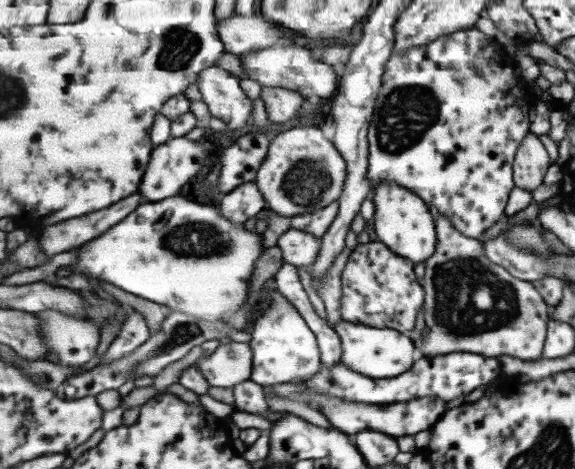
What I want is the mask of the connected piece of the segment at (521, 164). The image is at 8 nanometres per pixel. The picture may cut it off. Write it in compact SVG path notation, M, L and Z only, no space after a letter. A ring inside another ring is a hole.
M528 133L515 157L516 187L530 191L540 187L551 165L550 153L540 137Z

